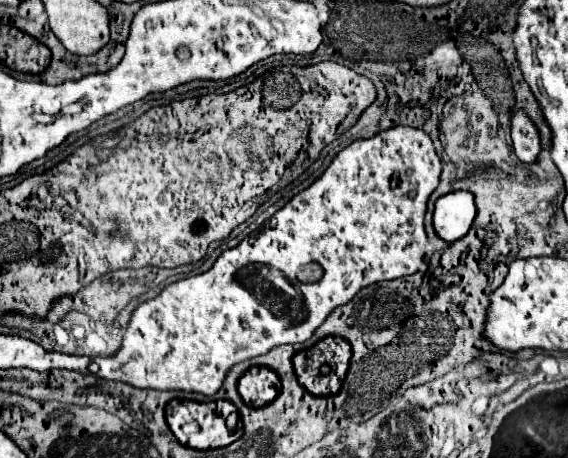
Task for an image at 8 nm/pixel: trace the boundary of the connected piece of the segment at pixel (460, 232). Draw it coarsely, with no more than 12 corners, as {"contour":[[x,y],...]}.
{"contour":[[470,192],[436,202],[434,230],[446,242],[468,234],[476,216]]}

